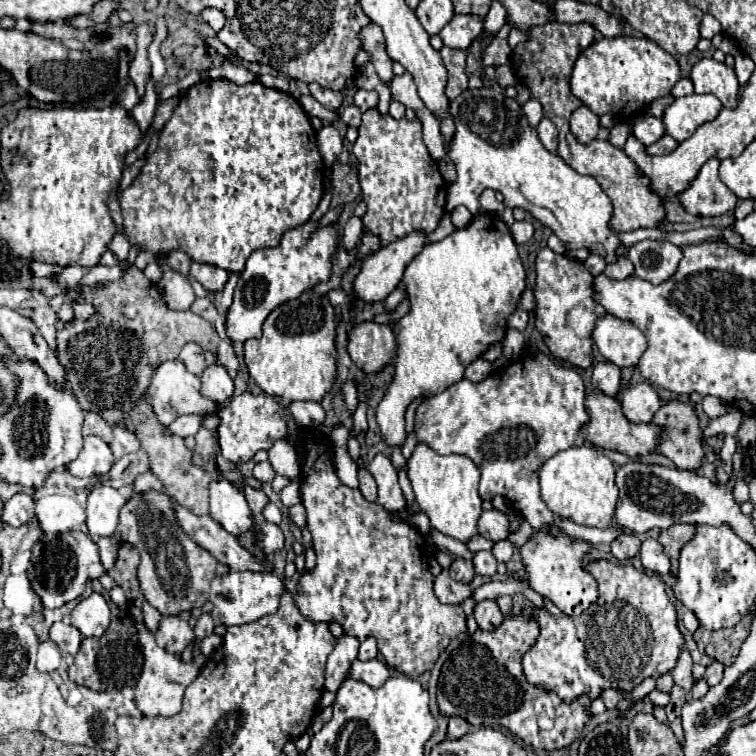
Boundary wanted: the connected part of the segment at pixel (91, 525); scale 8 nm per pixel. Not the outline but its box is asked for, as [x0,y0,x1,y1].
[86,486,132,538]

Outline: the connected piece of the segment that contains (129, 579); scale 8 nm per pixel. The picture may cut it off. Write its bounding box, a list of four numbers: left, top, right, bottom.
[108,544,144,602]

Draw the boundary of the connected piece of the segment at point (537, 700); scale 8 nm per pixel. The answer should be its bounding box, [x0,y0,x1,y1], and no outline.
[438,614,590,750]

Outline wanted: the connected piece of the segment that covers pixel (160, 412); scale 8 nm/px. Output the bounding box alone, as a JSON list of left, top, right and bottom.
[148,360,218,426]

